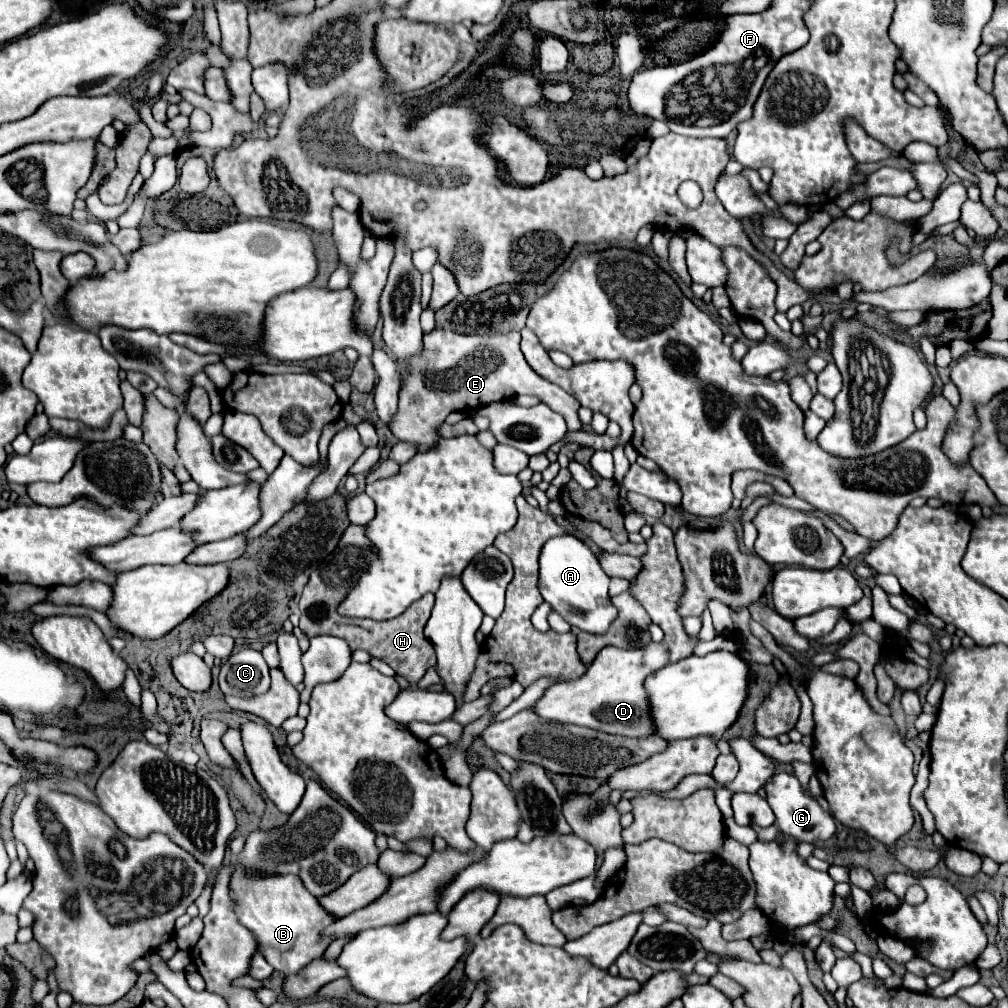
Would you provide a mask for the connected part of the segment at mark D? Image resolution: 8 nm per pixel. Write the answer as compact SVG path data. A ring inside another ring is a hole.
M652 642L648 644L648 648L640 650L622 650L608 646L596 656L596 660L590 664L588 672L582 678L570 682L556 682L550 688L546 688L542 698L536 700L536 704L532 706L532 710L546 722L576 724L632 738L650 736L654 734L654 728L642 684L650 672L666 664L668 650L662 642Z

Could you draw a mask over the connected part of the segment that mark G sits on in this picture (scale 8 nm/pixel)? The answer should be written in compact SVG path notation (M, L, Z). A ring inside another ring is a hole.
M778 772L766 782L766 800L776 816L776 826L784 836L790 836L798 842L826 842L836 834L836 820L818 804L816 798L808 796L794 774Z

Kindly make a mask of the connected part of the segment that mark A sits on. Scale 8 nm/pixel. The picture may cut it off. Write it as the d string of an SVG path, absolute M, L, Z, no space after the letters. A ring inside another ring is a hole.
M556 536L544 544L540 554L538 588L554 612L558 612L570 626L578 626L590 634L608 632L612 620L618 618L618 610L610 602L608 582L610 578L600 568L594 552L576 536Z

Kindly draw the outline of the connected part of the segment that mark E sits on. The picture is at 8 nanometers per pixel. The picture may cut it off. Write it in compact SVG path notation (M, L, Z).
M436 328L424 336L424 356L420 356L420 360L412 364L408 376L404 376L404 388L400 390L400 404L396 420L390 424L390 432L400 442L414 444L418 452L428 452L442 440L438 428L450 412L512 400L520 394L538 396L546 406L564 416L568 430L582 428L578 418L580 402L560 386L532 372L520 352L520 332L466 336Z

